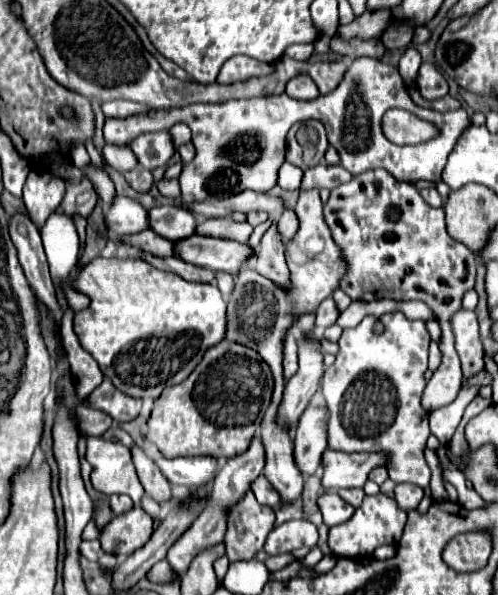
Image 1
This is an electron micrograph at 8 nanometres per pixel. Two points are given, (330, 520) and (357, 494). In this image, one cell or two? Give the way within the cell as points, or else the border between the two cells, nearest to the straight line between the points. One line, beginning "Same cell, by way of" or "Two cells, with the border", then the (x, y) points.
Two cells, with the border (336, 492), (337, 495), (341, 497), (341, 499), (344, 499), (347, 503), (350, 503), (351, 505), (353, 505), (353, 507), (356, 508)

